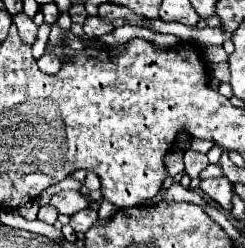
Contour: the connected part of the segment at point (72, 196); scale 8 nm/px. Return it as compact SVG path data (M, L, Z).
M79 190L57 192L57 194L53 194L53 198L51 198L49 204L55 206L59 210L59 214L67 214L67 216L71 216L71 214L75 214L75 212L79 212L79 210L83 210L83 208L89 206L87 198Z

